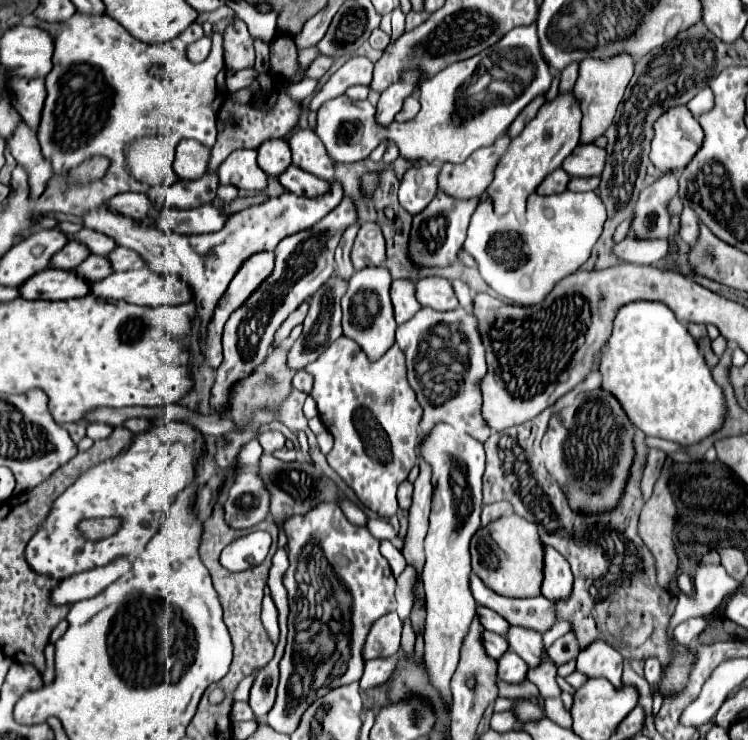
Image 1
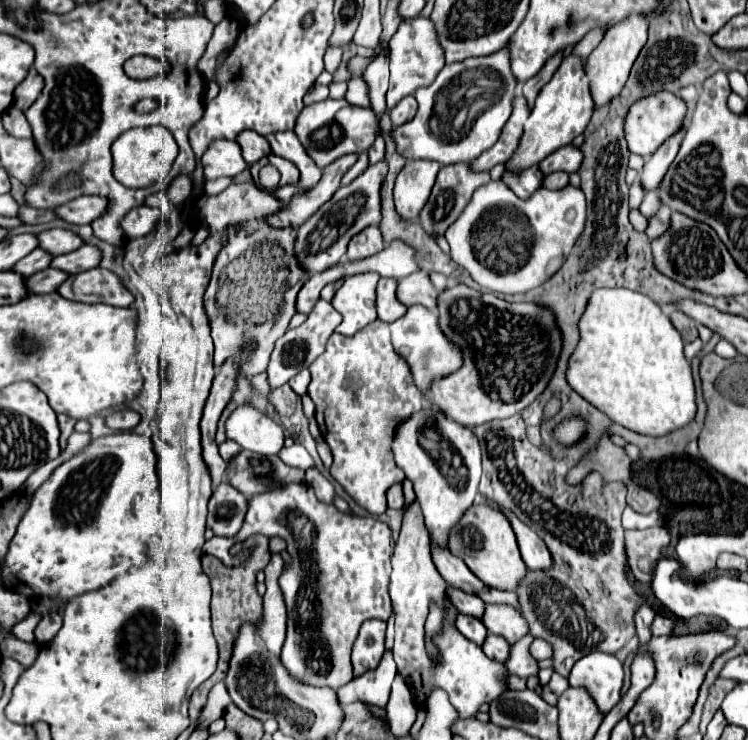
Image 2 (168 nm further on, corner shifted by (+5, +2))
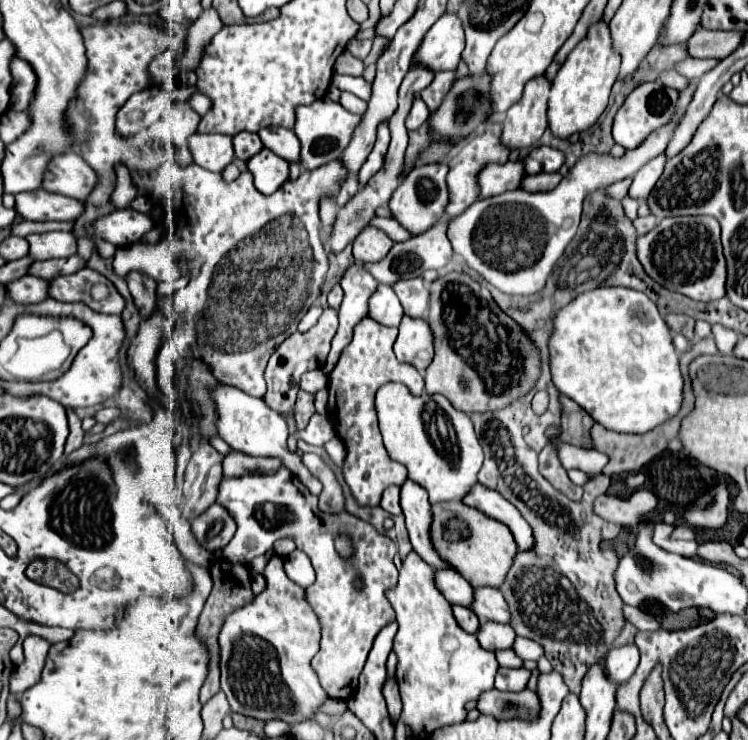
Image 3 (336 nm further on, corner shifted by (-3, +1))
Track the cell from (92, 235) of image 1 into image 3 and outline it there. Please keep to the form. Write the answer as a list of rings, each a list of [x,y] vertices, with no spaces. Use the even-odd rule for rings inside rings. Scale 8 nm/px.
[[[68,231],[28,235],[26,241],[30,243],[30,255],[36,257],[36,261],[54,259],[54,257],[70,257],[78,251],[76,237],[74,233],[68,233]]]

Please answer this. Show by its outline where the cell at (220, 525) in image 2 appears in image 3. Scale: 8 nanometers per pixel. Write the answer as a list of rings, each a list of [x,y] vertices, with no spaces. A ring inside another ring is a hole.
[[[218,503],[210,505],[206,513],[198,515],[192,521],[192,531],[196,539],[210,551],[222,549],[234,537],[234,529],[234,517],[230,517],[230,513],[226,513],[226,509],[222,509],[222,505]]]

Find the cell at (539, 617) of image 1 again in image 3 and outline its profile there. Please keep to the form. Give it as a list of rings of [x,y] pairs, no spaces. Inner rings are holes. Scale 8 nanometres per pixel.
[[[410,479],[400,489],[402,489],[400,505],[402,505],[402,513],[406,517],[406,527],[408,527],[414,551],[426,563],[430,563],[434,569],[452,569],[452,565],[448,565],[448,561],[442,561],[442,557],[438,557],[438,551],[434,551],[432,541],[430,541],[432,513],[430,513],[428,493]]]

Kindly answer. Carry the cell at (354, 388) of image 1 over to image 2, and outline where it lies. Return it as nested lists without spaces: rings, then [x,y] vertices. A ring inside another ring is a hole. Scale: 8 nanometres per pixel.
[[[374,320],[366,328],[358,330],[354,336],[332,334],[324,354],[314,360],[310,372],[312,382],[308,394],[316,404],[316,420],[320,432],[334,456],[334,464],[330,468],[332,478],[346,490],[348,496],[354,498],[360,508],[374,516],[384,514],[386,490],[406,478],[390,456],[390,436],[394,436],[394,424],[398,424],[398,420],[406,418],[410,412],[418,412],[418,408],[422,408],[422,392],[414,384],[408,364],[394,352],[390,344],[388,324],[382,320]]]

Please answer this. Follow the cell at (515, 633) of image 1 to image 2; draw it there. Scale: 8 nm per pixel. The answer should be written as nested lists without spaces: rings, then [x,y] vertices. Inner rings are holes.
[[[486,604],[482,622],[490,634],[506,636],[510,644],[528,634],[526,620],[522,620],[522,614],[508,604]]]

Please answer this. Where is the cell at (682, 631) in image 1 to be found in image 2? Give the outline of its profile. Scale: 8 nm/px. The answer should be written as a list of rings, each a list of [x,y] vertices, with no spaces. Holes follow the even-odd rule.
[[[656,616],[652,626],[650,626],[650,632],[652,636],[664,636],[664,634],[672,634],[674,630],[674,620],[670,618],[664,618],[664,616]]]

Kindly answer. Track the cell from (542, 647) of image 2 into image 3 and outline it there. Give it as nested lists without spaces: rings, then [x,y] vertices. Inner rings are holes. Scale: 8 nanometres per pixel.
[[[516,637],[512,649],[518,653],[518,657],[522,659],[534,659],[538,661],[544,653],[542,653],[542,645],[538,645],[536,641],[530,641],[530,639],[524,639],[524,637]]]

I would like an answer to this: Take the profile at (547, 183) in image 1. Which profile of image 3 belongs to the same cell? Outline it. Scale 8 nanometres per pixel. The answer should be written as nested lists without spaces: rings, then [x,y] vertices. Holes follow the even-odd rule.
[[[508,161],[504,165],[486,165],[486,169],[482,169],[478,177],[482,189],[480,197],[492,197],[504,191],[514,191],[522,185],[522,177],[526,177],[522,161]]]

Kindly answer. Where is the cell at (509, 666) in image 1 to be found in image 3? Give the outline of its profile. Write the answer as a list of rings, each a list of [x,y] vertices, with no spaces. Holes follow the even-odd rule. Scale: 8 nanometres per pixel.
[[[482,623],[478,631],[478,641],[484,649],[488,651],[498,651],[498,649],[512,649],[516,639],[514,629],[510,625],[500,625],[500,623]]]

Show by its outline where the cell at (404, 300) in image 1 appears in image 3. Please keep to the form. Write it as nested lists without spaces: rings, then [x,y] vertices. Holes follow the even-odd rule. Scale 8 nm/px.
[[[378,285],[376,293],[370,297],[370,313],[368,315],[374,321],[388,325],[388,327],[400,325],[404,311],[402,311],[402,305],[390,285]]]

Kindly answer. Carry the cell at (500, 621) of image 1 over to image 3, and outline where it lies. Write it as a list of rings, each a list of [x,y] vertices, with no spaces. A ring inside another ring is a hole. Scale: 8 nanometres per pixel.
[[[452,569],[436,571],[436,587],[452,605],[470,607],[470,601],[474,601],[474,587]]]

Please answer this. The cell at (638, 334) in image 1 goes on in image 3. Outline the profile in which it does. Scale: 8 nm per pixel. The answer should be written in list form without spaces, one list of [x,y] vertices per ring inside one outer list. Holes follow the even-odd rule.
[[[598,287],[578,295],[570,305],[560,309],[550,337],[550,367],[552,381],[562,395],[574,399],[596,423],[618,433],[648,433],[674,417],[682,407],[684,377],[672,343],[672,331],[654,301],[634,289]]]

